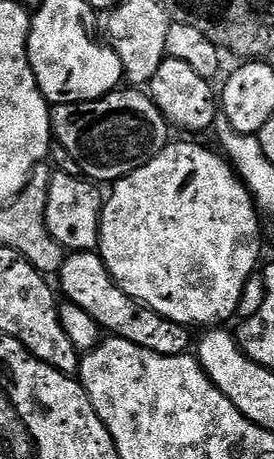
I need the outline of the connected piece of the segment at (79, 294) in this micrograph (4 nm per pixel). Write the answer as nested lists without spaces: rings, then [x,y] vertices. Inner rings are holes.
[[[96,251],[66,255],[59,279],[61,279],[61,288],[65,291],[64,299],[68,303],[87,310],[87,314],[95,318],[97,327],[106,333],[123,338],[127,342],[135,342],[135,346],[143,346],[155,354],[164,356],[184,356],[190,351],[190,329],[186,325],[171,322],[160,316],[158,312],[146,308],[139,301],[132,300],[113,281],[112,274],[109,273],[107,266],[101,261]]]

